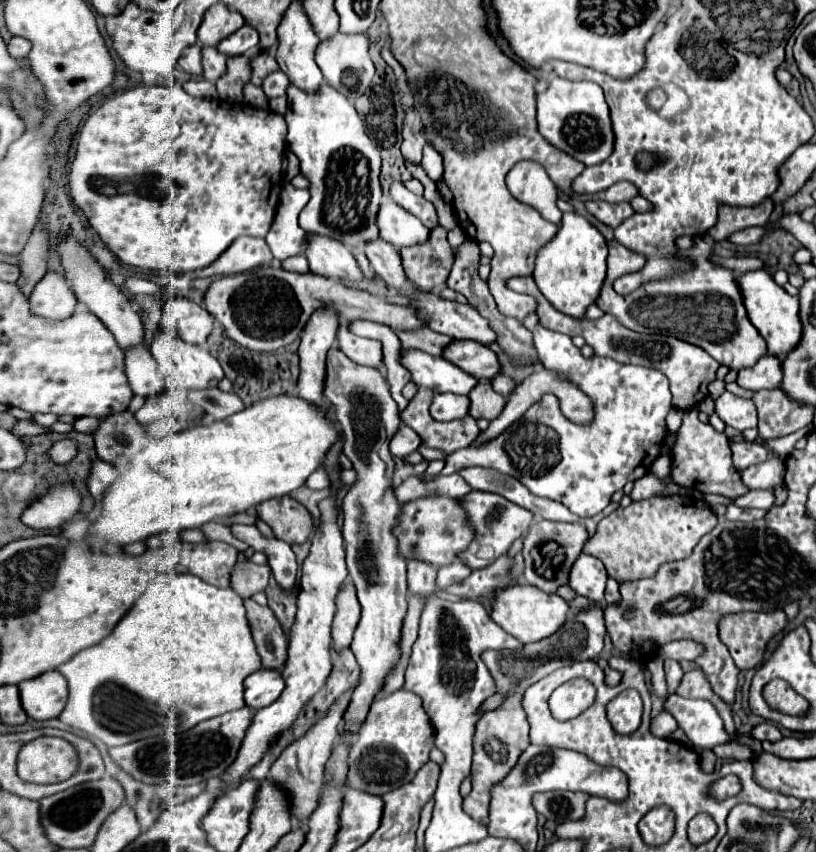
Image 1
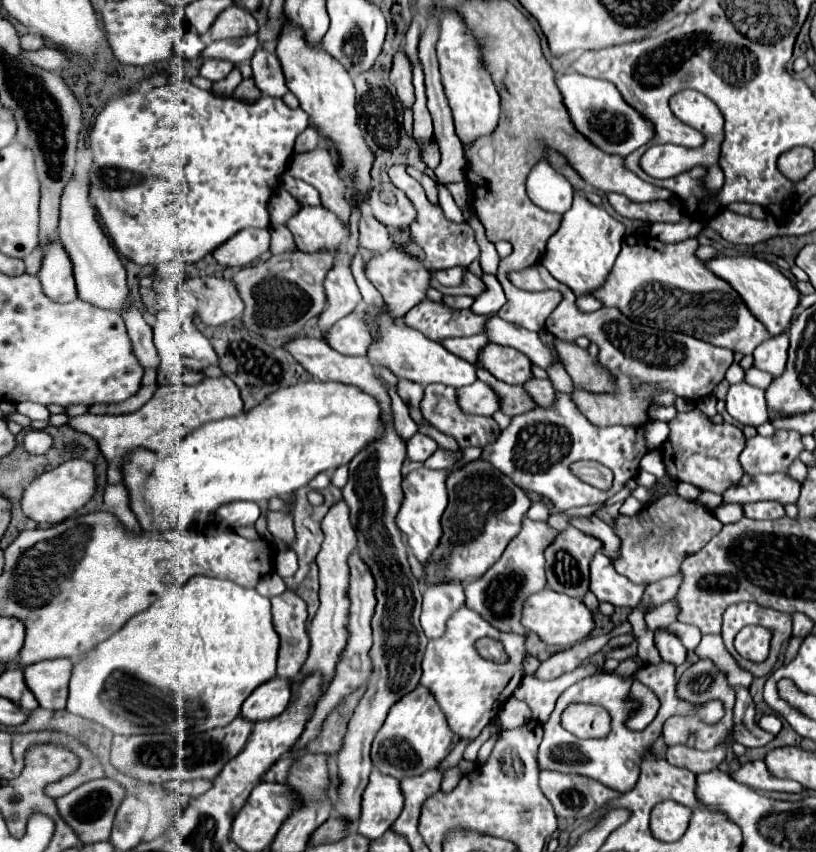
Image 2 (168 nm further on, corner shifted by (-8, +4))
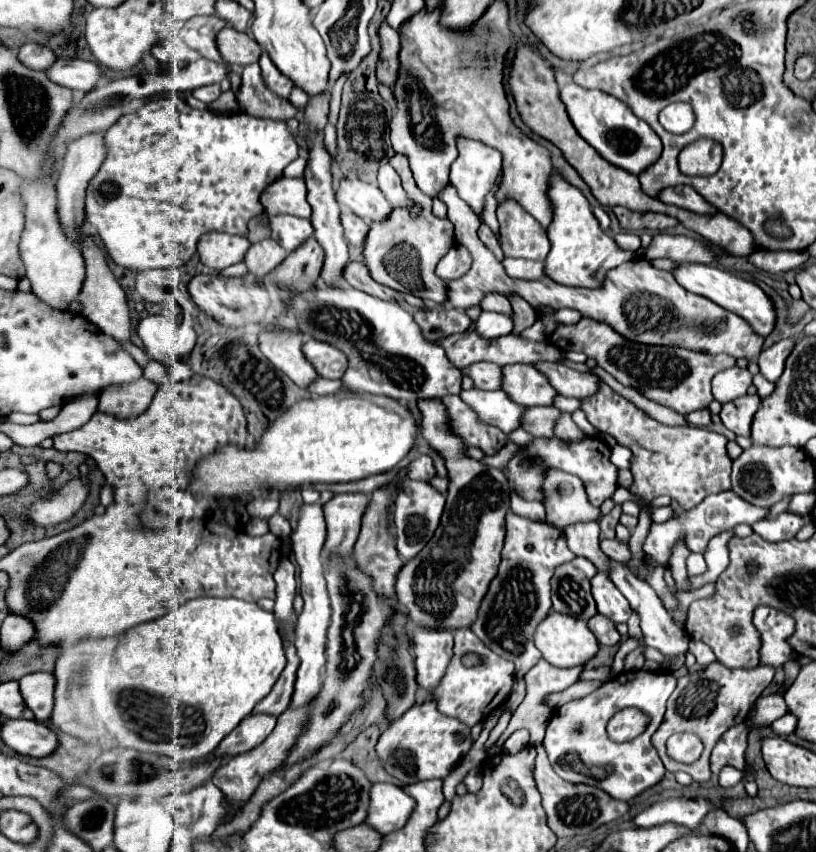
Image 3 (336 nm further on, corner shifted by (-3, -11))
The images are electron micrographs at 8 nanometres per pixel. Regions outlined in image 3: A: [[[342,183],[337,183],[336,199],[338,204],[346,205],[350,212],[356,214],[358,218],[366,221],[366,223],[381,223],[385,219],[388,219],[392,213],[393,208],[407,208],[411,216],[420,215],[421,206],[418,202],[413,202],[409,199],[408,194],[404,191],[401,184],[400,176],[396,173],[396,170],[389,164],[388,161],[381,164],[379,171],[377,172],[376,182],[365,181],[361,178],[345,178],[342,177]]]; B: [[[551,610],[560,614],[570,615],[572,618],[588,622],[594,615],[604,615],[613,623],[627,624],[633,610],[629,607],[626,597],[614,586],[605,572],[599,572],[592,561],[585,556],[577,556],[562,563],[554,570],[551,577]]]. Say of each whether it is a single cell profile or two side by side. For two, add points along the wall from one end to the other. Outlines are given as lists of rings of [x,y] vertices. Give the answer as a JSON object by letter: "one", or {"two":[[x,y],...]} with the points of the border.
{"A":{"two":[[376,182],[376,185],[392,208]]},"B":{"two":[[598,571],[590,580],[590,591],[597,613]]}}

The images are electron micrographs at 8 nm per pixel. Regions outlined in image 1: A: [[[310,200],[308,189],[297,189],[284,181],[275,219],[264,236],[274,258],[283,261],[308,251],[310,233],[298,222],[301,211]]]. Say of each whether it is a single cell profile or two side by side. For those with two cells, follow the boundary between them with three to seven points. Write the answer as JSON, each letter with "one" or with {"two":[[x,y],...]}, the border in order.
{"A":"one"}

